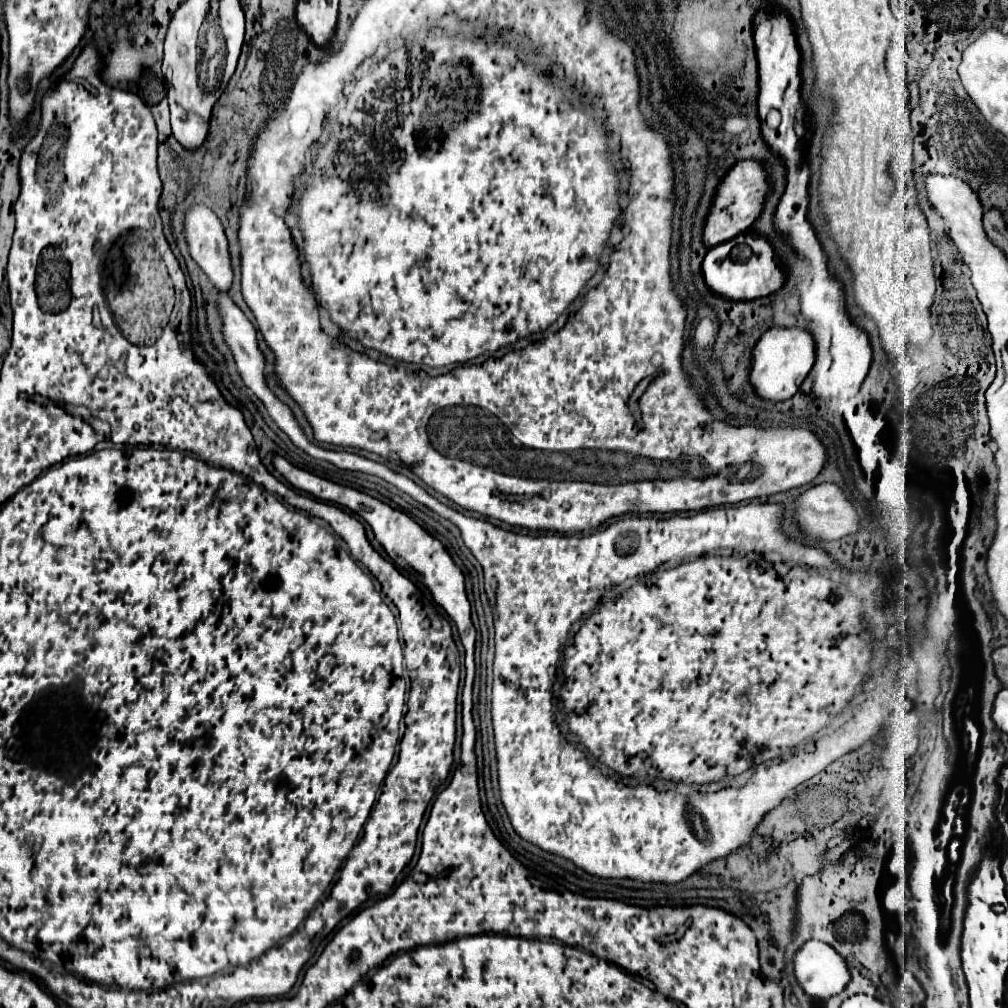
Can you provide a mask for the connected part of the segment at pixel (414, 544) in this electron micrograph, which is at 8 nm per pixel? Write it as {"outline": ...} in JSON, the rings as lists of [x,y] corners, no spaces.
{"outline":[[[275,455],[273,457],[273,465],[277,471],[281,471],[281,475],[295,487],[295,489],[301,489],[305,493],[311,493],[313,497],[321,499],[321,501],[333,501],[333,503],[339,503],[339,505],[345,505],[349,507],[351,511],[355,511],[359,517],[363,517],[377,541],[385,547],[385,551],[395,559],[395,553],[399,553],[399,565],[411,565],[417,573],[419,573],[419,581],[433,593],[433,599],[449,613],[449,617],[455,621],[457,629],[459,629],[459,637],[461,637],[461,643],[465,647],[465,669],[467,669],[467,675],[465,675],[465,687],[463,687],[463,741],[461,741],[461,756],[475,756],[475,725],[473,725],[473,715],[471,715],[471,709],[473,709],[473,701],[471,701],[471,693],[473,693],[473,677],[475,677],[475,661],[473,661],[473,653],[475,653],[475,637],[477,637],[477,631],[473,627],[473,621],[471,621],[471,603],[467,599],[467,591],[465,591],[465,577],[461,573],[461,569],[453,563],[449,551],[443,547],[443,543],[435,537],[431,537],[423,527],[419,527],[407,513],[403,511],[397,511],[393,507],[389,507],[387,503],[367,495],[367,493],[361,493],[353,487],[345,487],[345,485],[339,485],[339,483],[333,483],[333,481],[327,481],[323,477],[317,477],[305,469],[299,469],[295,465],[291,465],[285,457],[281,455]]]}

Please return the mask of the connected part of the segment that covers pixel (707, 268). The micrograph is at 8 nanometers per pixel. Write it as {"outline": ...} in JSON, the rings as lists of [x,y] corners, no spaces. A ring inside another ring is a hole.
{"outline":[[[745,231],[707,251],[703,259],[703,277],[713,293],[731,301],[751,301],[759,299],[755,295],[771,295],[777,291],[785,281],[785,271],[775,261],[769,241],[757,231]]]}

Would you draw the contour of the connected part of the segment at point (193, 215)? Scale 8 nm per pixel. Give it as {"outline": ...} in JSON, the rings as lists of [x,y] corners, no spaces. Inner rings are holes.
{"outline":[[[195,205],[193,209],[187,211],[185,215],[185,239],[189,245],[189,253],[191,257],[197,261],[197,265],[207,273],[207,277],[211,279],[211,283],[219,289],[219,291],[229,291],[231,281],[233,281],[233,267],[231,267],[231,257],[229,257],[229,243],[223,231],[221,221],[217,219],[217,215],[205,207],[205,205]]]}

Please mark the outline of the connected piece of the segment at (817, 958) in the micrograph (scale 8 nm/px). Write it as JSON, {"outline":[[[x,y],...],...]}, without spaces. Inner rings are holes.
{"outline":[[[807,941],[793,955],[793,971],[799,987],[817,999],[829,999],[849,983],[849,969],[843,957],[821,941]]]}

